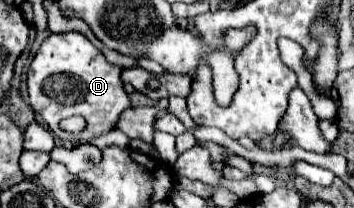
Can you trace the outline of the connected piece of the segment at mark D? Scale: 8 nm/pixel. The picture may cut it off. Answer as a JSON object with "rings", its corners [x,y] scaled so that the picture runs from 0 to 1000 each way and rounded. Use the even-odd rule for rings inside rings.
{"rings":[[[144,159],[133,188],[121,188],[105,264],[88,293],[76,361],[82,495],[167,668],[251,697],[268,659],[325,620],[342,543],[370,514],[370,476],[347,428],[342,341],[347,322],[308,303],[234,159]],[[155,380],[172,380],[172,399],[155,399]],[[201,553],[240,563],[246,620],[229,649],[201,649],[167,620],[167,582]]]}

